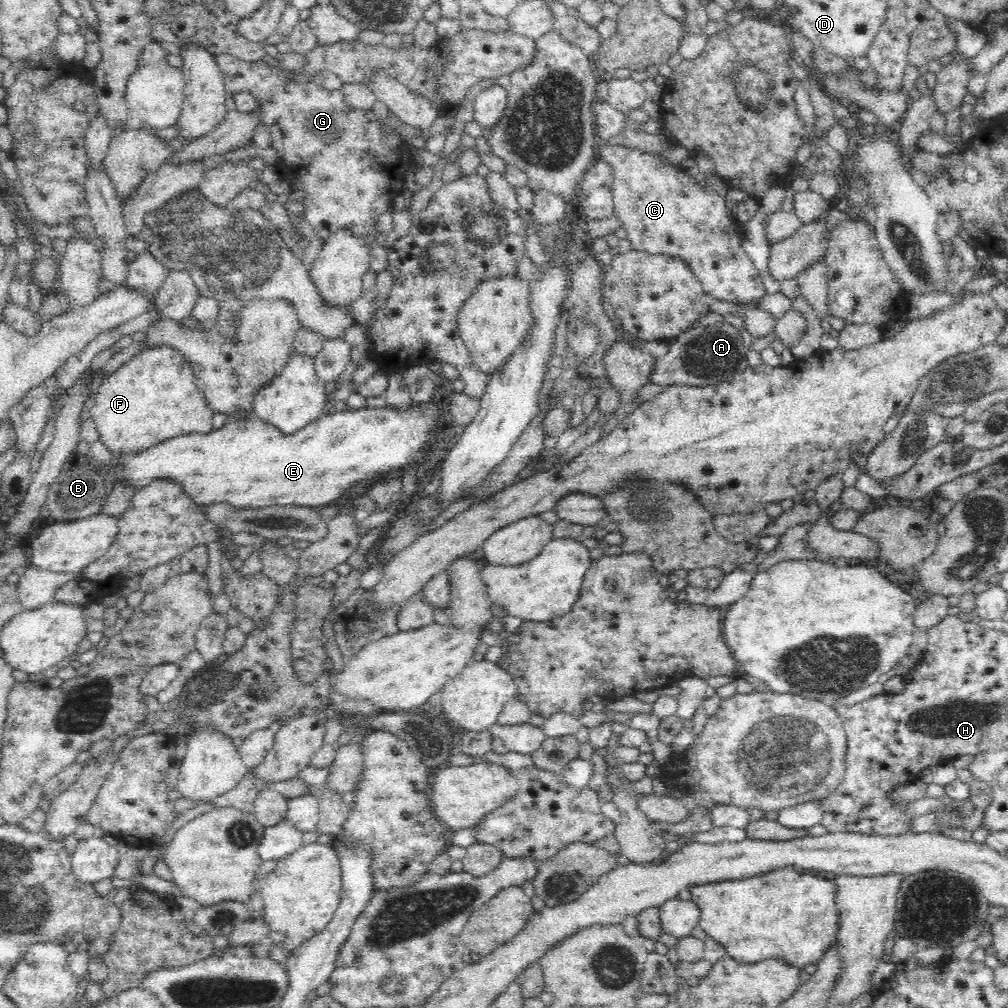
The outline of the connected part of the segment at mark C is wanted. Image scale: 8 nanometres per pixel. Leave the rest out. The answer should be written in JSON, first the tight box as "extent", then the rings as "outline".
{"extent":[600,143,768,305],"outline":[[[600,143],[600,159],[608,161],[614,167],[614,205],[615,214],[621,220],[621,226],[628,233],[627,239],[632,249],[652,253],[670,253],[683,257],[692,272],[699,276],[702,286],[713,298],[743,305],[752,305],[768,294],[764,282],[754,263],[741,245],[740,224],[730,217],[726,198],[718,196],[712,189],[696,183],[694,177],[686,175],[679,165],[660,161],[655,155],[639,149],[620,145],[606,146]]]}

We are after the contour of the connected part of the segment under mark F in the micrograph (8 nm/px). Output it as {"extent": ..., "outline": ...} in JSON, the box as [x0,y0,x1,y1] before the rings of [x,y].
{"extent":[90,345,214,454],"outline":[[[164,345],[142,350],[140,354],[121,364],[98,387],[90,413],[97,426],[99,438],[109,451],[116,454],[128,452],[129,449],[148,448],[149,445],[168,440],[168,436],[212,431],[214,412],[206,407],[204,396],[196,388],[195,381],[192,363],[188,362],[180,351]]]}

